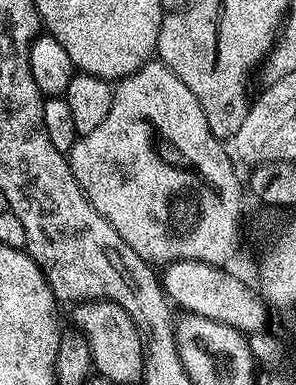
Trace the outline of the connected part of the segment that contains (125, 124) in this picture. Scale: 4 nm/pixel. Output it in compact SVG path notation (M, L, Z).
M143 63L134 73L119 80L106 121L94 133L79 136L66 158L90 205L114 225L114 233L146 262L167 265L197 259L224 265L227 259L235 257L240 247L240 214L246 196L236 176L237 164L229 148L210 133L198 97L174 77L165 63Z

